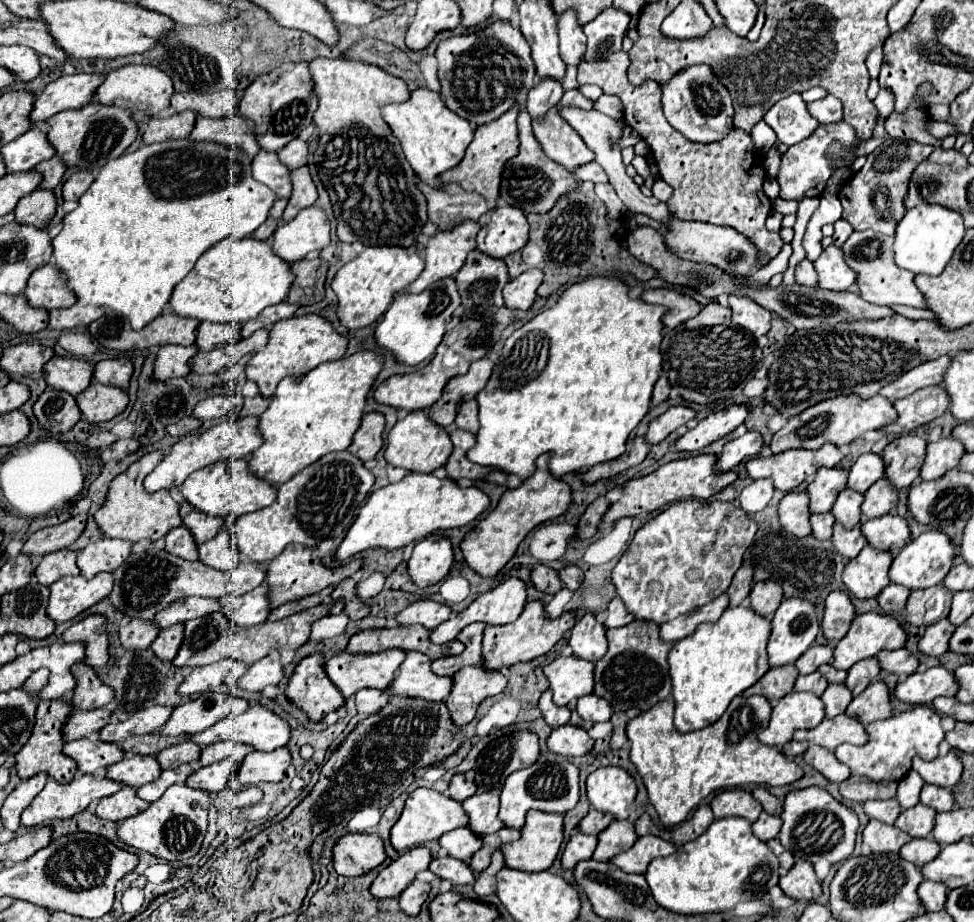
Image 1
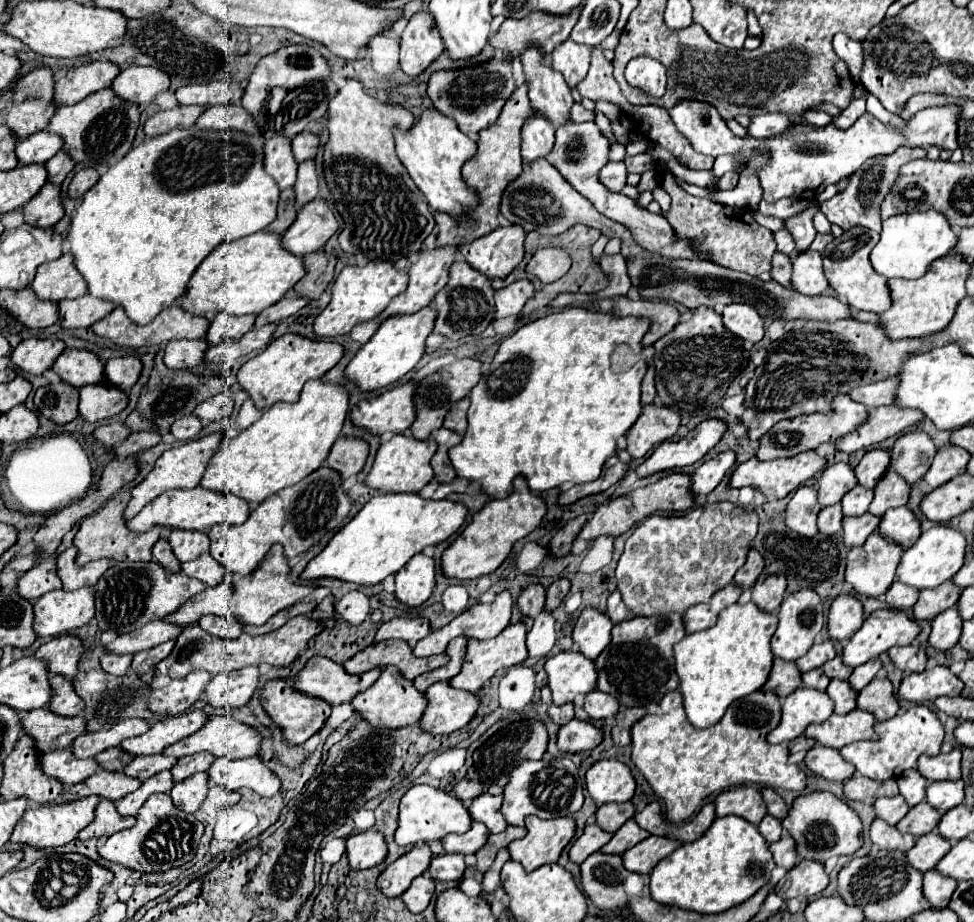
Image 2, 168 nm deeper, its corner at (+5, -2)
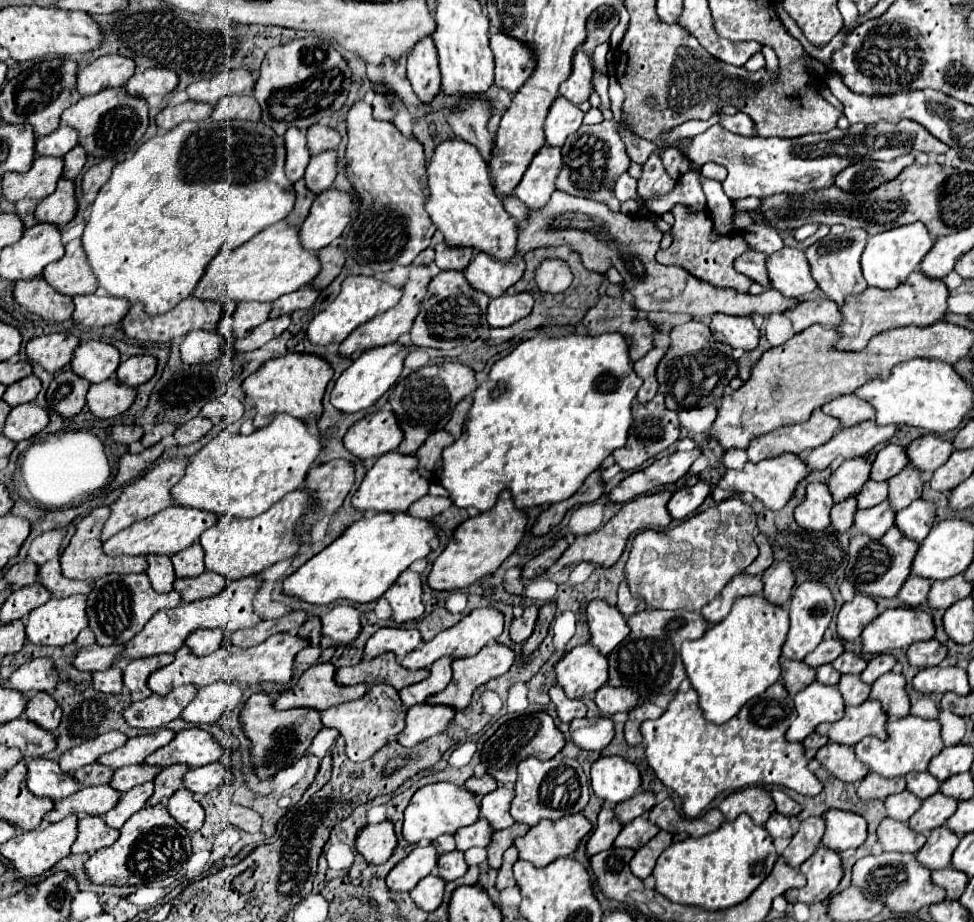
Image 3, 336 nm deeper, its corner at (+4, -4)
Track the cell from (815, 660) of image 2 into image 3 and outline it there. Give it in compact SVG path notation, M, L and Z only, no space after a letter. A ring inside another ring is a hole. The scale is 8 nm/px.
M838 638L822 640L822 642L816 646L816 650L810 652L810 654L804 658L804 662L806 662L808 666L812 666L812 668L818 668L818 666L822 666L822 664L834 662L842 652L844 652L844 646L842 646L842 642L840 642Z

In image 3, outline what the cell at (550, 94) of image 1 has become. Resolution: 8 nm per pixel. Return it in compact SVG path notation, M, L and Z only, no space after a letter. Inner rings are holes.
M544 146L528 166L524 178L514 188L514 194L530 208L544 208L556 190L556 178L562 170L562 154L558 148Z

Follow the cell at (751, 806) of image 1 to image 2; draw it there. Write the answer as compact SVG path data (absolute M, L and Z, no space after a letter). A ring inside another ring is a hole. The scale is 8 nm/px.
M739 786L739 788L731 788L731 790L723 790L717 798L715 798L715 812L717 816L741 816L751 824L759 824L763 820L763 816L767 814L765 802L759 794L759 790L755 788L747 788L747 786Z

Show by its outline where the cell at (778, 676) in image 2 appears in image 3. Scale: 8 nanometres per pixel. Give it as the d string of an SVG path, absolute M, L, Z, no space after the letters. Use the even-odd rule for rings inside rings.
M782 656L780 666L782 666L782 682L790 694L796 694L798 690L806 688L816 680L816 668L810 668L800 660L788 660Z

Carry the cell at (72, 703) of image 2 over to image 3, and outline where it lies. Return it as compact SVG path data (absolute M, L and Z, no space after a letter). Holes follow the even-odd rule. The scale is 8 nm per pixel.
M36 692L28 698L26 704L26 718L34 724L38 724L40 728L54 732L60 724L62 718L62 710L58 708L58 704L54 702L54 698L48 692Z

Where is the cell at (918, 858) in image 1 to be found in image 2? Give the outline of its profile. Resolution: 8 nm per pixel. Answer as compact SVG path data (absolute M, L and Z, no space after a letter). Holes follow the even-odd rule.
M929 832L925 836L919 836L915 846L907 852L907 860L911 866L915 866L921 872L927 872L939 862L947 852L951 850L951 842L941 838L937 832Z

